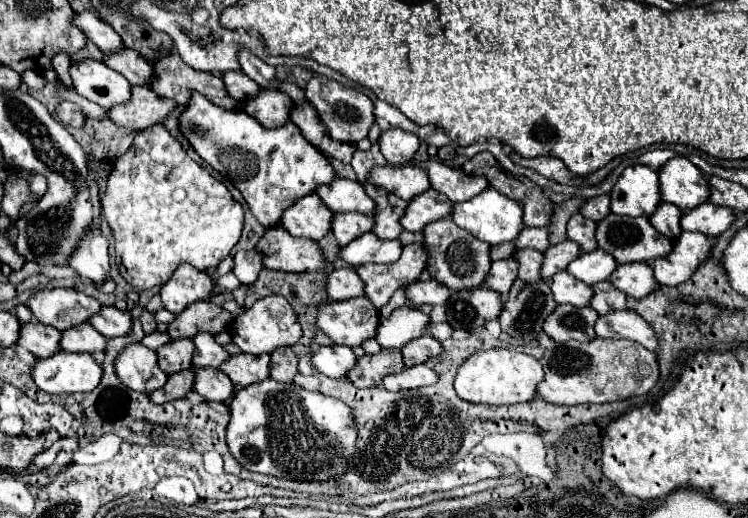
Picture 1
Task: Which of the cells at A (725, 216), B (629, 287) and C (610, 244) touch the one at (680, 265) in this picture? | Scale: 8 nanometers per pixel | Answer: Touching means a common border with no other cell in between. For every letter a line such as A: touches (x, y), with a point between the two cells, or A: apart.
A: touches (697, 231)
B: touches (653, 274)
C: touches (664, 255)

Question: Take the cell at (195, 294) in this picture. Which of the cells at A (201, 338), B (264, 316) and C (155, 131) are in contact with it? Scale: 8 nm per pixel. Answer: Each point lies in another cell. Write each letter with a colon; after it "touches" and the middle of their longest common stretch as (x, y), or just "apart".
A: apart
B: apart
C: touches (190, 266)

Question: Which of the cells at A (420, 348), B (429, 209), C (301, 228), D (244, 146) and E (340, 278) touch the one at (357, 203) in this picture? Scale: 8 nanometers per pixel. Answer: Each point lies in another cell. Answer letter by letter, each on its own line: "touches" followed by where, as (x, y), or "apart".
A: apart
B: apart
C: touches (323, 202)
D: touches (325, 183)
E: apart

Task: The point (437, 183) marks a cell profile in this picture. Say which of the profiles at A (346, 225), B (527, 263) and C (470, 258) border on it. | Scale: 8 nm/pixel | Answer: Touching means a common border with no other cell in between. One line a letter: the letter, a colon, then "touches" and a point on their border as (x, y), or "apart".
A: apart
B: apart
C: apart

